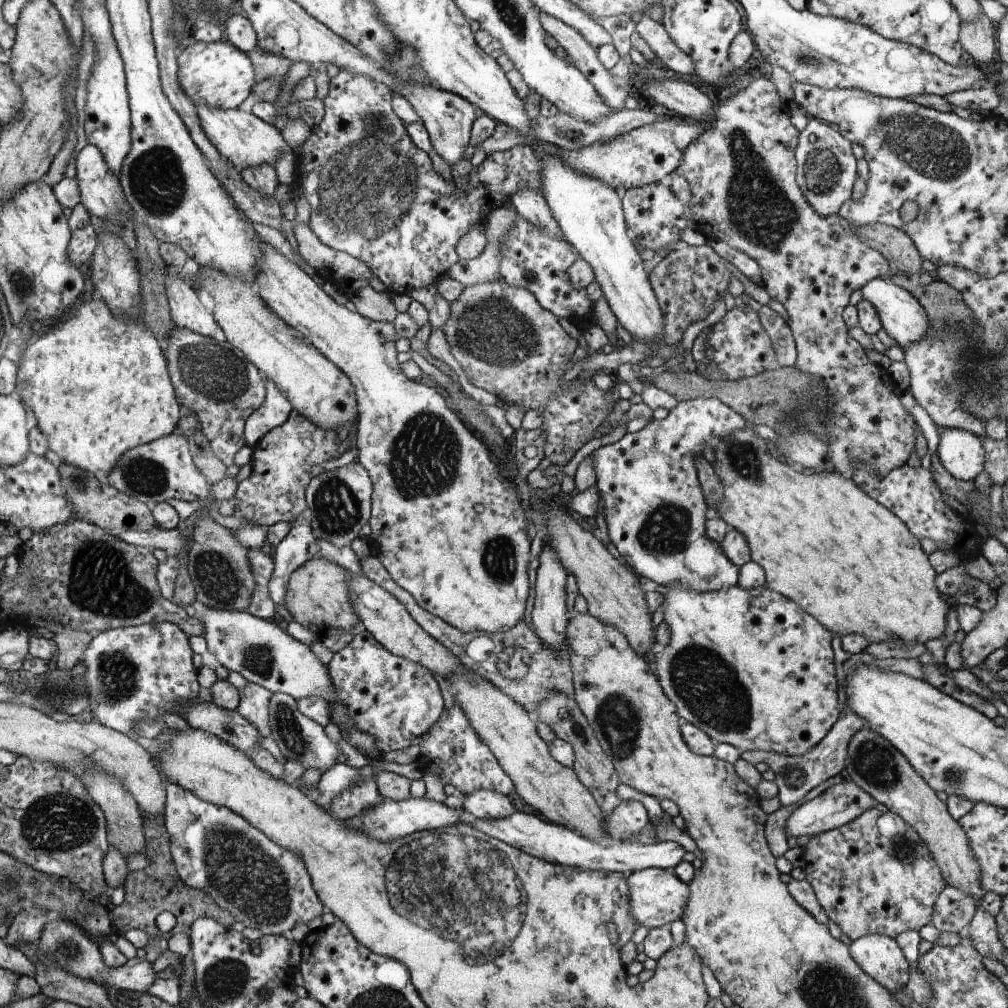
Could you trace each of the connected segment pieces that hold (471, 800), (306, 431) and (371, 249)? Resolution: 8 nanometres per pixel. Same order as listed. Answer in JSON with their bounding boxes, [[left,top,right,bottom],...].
[[463,789,514,819],[233,408,338,528],[293,70,543,295]]

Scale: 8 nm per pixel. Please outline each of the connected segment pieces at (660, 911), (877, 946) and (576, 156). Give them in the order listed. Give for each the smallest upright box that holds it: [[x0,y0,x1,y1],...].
[[627,867,688,928],[849,933,909,993],[541,117,706,190]]

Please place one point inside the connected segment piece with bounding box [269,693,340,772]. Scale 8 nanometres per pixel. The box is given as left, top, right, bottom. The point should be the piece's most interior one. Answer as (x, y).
(299, 738)

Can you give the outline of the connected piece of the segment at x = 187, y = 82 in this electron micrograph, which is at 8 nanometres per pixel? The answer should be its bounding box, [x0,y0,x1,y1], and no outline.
[177,41,256,109]

